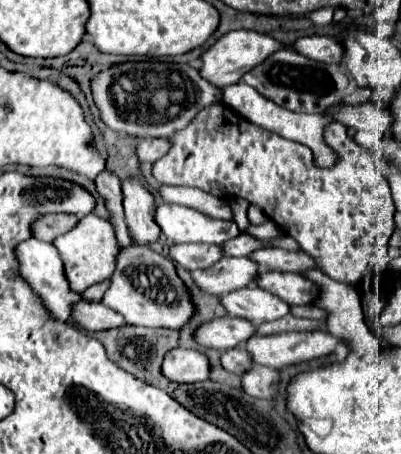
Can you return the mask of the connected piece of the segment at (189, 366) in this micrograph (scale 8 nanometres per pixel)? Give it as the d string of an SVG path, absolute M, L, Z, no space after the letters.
M172 349L164 357L162 373L174 383L198 383L210 377L210 361L196 349Z

